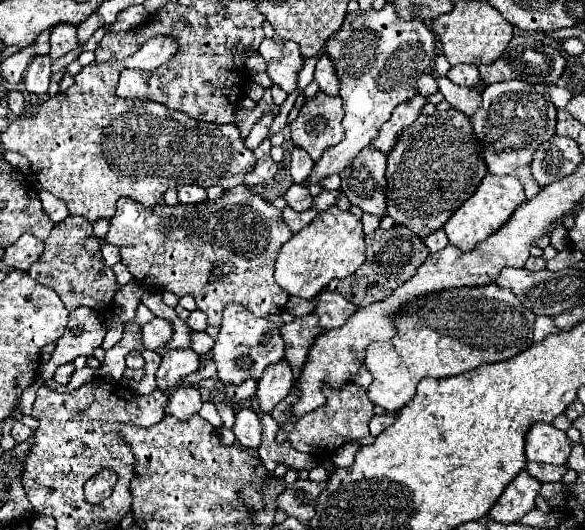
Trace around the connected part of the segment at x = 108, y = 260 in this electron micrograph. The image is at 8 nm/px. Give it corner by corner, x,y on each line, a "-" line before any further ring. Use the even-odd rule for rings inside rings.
104,239
102,257
104,257
104,265
112,267
112,265
116,265
116,263
120,261
120,251
118,251
118,247
114,247
112,243
106,243
106,239

